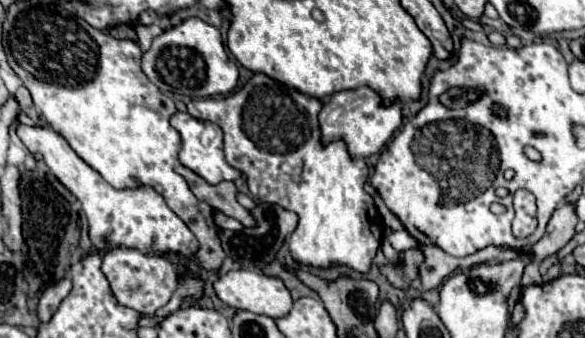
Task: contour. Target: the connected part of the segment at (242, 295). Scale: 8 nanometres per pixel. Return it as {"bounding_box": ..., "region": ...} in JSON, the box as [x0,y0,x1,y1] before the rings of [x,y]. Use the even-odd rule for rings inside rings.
{"bounding_box":[215,269,293,317],"region":[[[239,269],[239,271],[229,271],[225,275],[221,275],[215,281],[215,293],[217,297],[233,307],[233,309],[245,309],[251,313],[259,313],[259,315],[269,315],[269,317],[283,317],[291,311],[293,307],[293,297],[289,293],[289,289],[285,287],[285,283],[279,277],[271,277],[265,273],[257,273],[251,269]]]}

